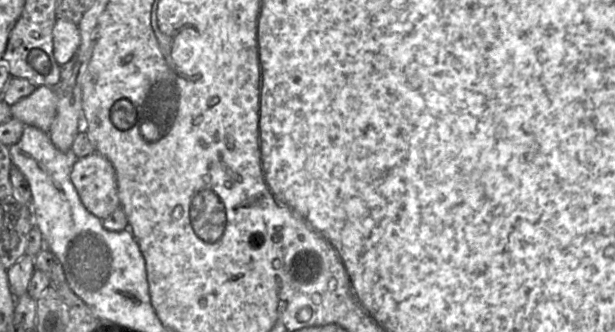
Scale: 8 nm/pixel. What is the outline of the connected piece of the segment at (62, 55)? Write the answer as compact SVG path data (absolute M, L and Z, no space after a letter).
M57 19L53 28L53 54L57 63L62 66L76 57L80 44L78 25Z

